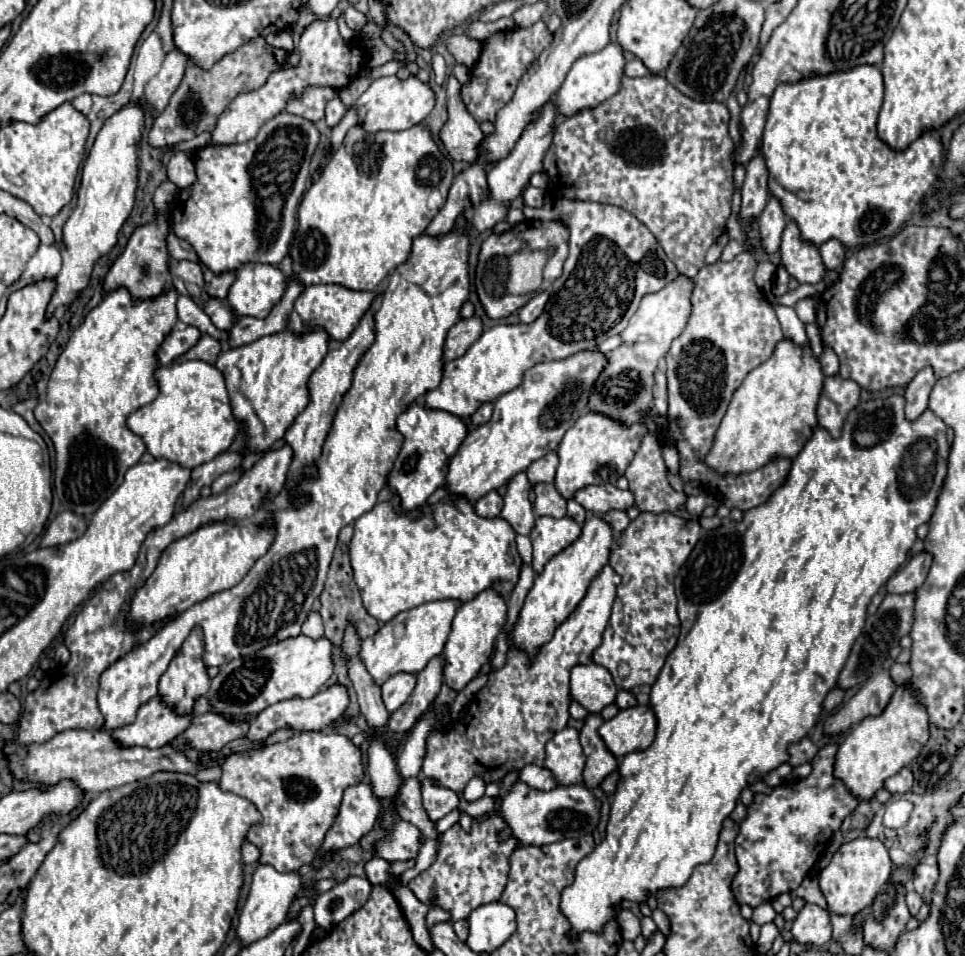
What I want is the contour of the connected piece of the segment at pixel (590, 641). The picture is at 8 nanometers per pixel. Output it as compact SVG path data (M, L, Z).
M605 565L589 585L585 599L557 627L553 639L537 649L535 659L517 647L507 651L505 665L489 673L487 685L475 695L467 713L451 727L429 735L421 769L425 779L431 779L437 787L463 793L473 777L481 777L485 785L489 785L503 781L507 773L521 771L525 765L543 765L545 743L563 731L571 719L571 669L575 665L589 665L593 651L601 645L617 583L617 573Z

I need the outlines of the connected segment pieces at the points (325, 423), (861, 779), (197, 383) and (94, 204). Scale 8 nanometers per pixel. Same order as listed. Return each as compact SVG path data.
M369 309L359 325L355 327L355 331L343 341L343 343L337 343L335 347L329 349L327 357L323 359L323 363L313 371L309 383L307 383L307 389L309 389L309 403L305 407L303 413L297 415L297 419L293 421L293 425L289 427L289 431L285 433L285 441L293 447L293 451L297 451L297 459L293 459L293 467L289 471L289 479L285 483L287 489L291 489L297 479L301 475L307 475L311 473L311 463L321 455L321 447L323 447L323 441L327 437L327 431L333 423L333 415L337 411L337 407L341 405L343 401L343 395L349 391L351 387L351 381L353 381L353 371L355 367L359 365L361 357L365 355L365 351L375 343L375 313L373 309Z
M901 685L891 697L889 707L879 717L863 719L841 741L839 751L835 755L835 777L845 783L853 797L857 797L859 801L871 801L875 793L883 789L887 777L895 775L921 753L927 739L929 739L927 713L913 697L913 689L909 685Z
M203 361L173 363L155 371L159 395L127 417L127 427L139 435L155 459L177 461L183 467L197 467L229 449L243 427L233 419L227 387L221 371Z
M125 105L119 113L105 121L95 139L95 145L83 165L77 205L63 227L63 241L59 245L63 269L53 277L55 291L47 305L47 319L51 319L59 309L69 307L79 297L79 293L89 285L95 263L117 243L117 233L127 221L135 203L137 147L143 133L143 123L143 111L135 105Z

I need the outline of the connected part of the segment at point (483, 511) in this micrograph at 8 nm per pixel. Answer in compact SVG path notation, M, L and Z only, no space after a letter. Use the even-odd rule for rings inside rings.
M493 491L493 493L485 495L485 499L479 499L479 501L475 503L475 513L477 513L479 517L493 519L493 517L497 517L497 515L501 513L501 503L503 503L501 495L499 495L497 491Z

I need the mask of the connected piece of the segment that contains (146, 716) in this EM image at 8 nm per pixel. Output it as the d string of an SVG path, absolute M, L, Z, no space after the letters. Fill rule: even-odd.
M159 695L142 705L135 722L109 731L121 747L159 749L189 727L189 719L177 719L169 707L161 707Z

